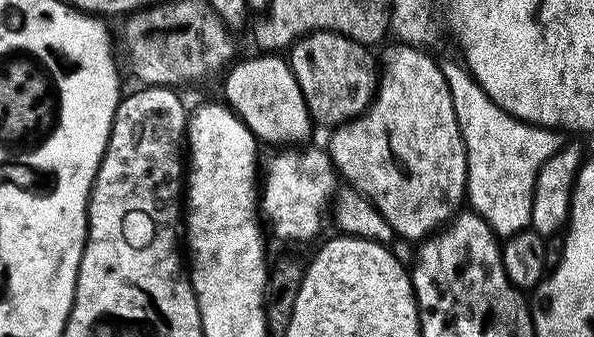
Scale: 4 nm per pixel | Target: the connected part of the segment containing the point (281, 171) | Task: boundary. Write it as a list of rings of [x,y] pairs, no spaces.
[[[282,147],[271,155],[270,158],[265,158],[264,161],[264,172],[260,177],[260,213],[264,218],[265,224],[279,237],[282,241],[310,241],[318,232],[322,229],[322,208],[331,204],[332,198],[335,196],[336,188],[334,189],[334,181],[336,182],[336,170],[334,164],[330,161],[329,152],[325,148],[322,149],[304,149],[306,147]]]

